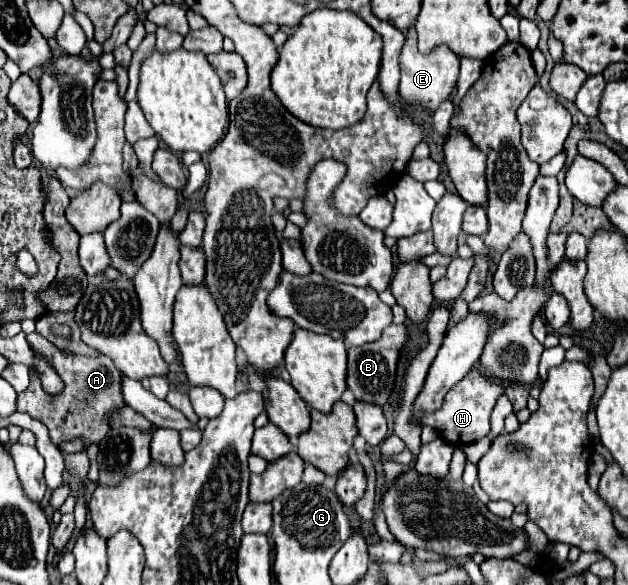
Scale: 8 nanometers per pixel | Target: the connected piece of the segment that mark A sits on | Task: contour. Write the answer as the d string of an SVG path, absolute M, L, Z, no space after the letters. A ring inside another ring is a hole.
M36 332L28 334L28 344L32 344L32 350L38 356L44 356L50 360L50 364L56 368L56 372L64 382L64 390L58 396L48 396L48 392L44 392L40 384L40 376L36 376L36 372L30 372L28 390L18 394L18 410L28 412L32 418L40 420L48 428L50 440L54 446L60 448L60 444L70 440L80 440L84 444L84 448L76 454L62 452L66 472L70 474L72 480L82 482L86 480L86 474L90 470L90 458L86 452L88 446L100 444L100 440L110 432L112 414L126 406L122 398L122 374L116 370L112 360L104 354L100 354L98 358L68 354L58 350L54 344L50 344L46 338L42 338Z

